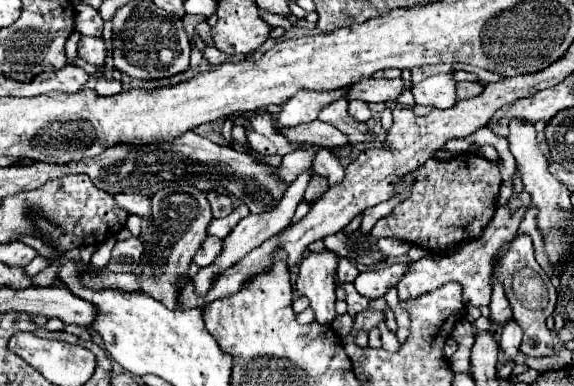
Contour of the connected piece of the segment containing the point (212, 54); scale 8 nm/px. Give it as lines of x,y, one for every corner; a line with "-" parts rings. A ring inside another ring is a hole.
206,46
204,55
212,65
223,64
225,62
239,62
244,60
246,56
244,54
228,55
219,51
215,47

